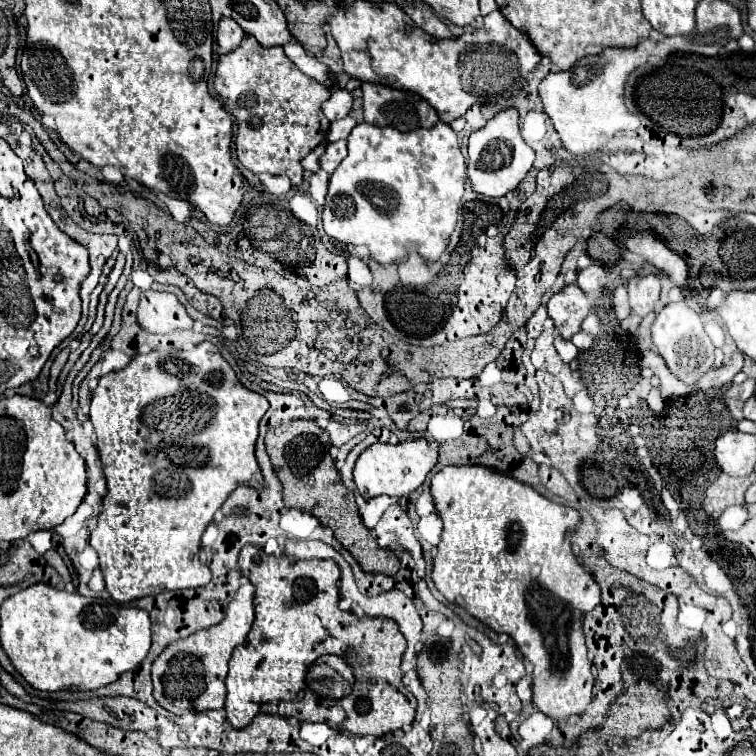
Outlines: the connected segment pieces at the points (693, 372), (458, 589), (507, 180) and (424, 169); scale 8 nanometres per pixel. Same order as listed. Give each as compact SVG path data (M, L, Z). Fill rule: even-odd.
M668 303L652 323L652 343L658 347L660 355L664 357L667 371L672 371L678 379L686 383L696 383L704 371L708 371L714 363L714 345L704 331L704 323L696 309L688 303Z
M484 465L444 467L430 481L434 481L436 513L444 521L432 569L432 581L438 591L496 633L508 633L516 641L520 653L534 665L532 701L542 713L556 721L584 713L594 697L594 677L582 621L600 603L600 587L572 551L570 537L582 521L580 513L546 499L512 475Z
M508 107L496 113L486 127L474 131L468 141L468 157L468 177L474 191L488 197L502 197L514 191L534 163L534 151L526 145L518 127L518 111Z
M438 121L432 129L414 129L400 133L394 127L376 127L360 123L348 135L348 155L344 163L330 175L328 195L322 211L324 231L342 245L364 245L370 257L382 265L404 257L410 245L418 245L418 253L436 261L456 227L458 207L464 193L464 155L458 137L450 125Z

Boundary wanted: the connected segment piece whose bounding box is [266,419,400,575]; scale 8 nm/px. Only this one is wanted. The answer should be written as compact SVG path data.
M312 419L288 421L268 429L266 451L274 463L278 479L282 481L286 507L298 507L316 515L324 527L330 527L334 531L336 539L356 557L366 573L396 575L400 569L400 559L390 549L382 549L374 533L364 525L354 501L354 493L342 483L334 467L334 459L328 453L330 447L322 437L324 429L318 427Z

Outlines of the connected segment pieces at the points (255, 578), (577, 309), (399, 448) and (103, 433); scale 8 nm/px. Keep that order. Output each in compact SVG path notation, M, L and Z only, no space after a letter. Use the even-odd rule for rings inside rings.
M244 545L242 551L240 551L240 571L244 577L250 579L250 583L256 587L256 599L254 599L254 609L256 609L256 619L252 623L252 629L246 637L246 641L242 645L238 645L232 653L232 659L230 659L230 669L228 669L228 677L226 677L226 687L228 687L228 695L226 695L226 713L228 713L228 721L232 723L234 729L242 729L246 727L258 713L268 713L268 715L282 715L282 717L296 717L298 721L320 721L320 723L326 723L328 727L336 729L336 731L350 731L350 733L356 733L356 735L374 735L374 737L380 737L384 733L390 733L390 731L398 731L402 729L404 725L412 723L414 721L414 715L416 715L416 699L410 691L406 691L404 683L402 683L402 671L400 671L400 661L402 661L402 655L406 651L406 639L404 635L400 633L398 629L398 623L394 619L386 619L386 617L356 617L352 611L342 611L338 607L340 603L340 591L338 591L338 581L340 581L340 567L330 561L330 559L306 559L306 561L300 561L300 559L292 559L292 557L286 557L286 555L280 555L280 557L274 557L274 555L266 555L260 547L256 545ZM322 655L340 655L344 657L352 669L354 669L354 675L356 675L356 681L354 681L354 687L352 687L352 693L342 697L342 699L326 699L326 697L320 697L318 693L314 693L312 689L306 687L304 683L304 677L306 677L306 671L308 667Z
M576 283L564 285L548 301L548 315L564 339L570 339L580 331L580 323L588 313L590 301Z
M412 439L412 441L404 441L398 445L384 445L384 443L376 443L370 445L356 461L354 467L354 483L358 487L358 493L364 499L376 497L376 495L390 495L390 497L404 497L410 495L412 491L416 491L426 475L432 471L432 467L436 465L438 459L438 451L436 447L432 447L426 439Z
M200 343L192 351L174 351L174 353L162 353L162 351L150 351L144 355L136 355L122 371L108 373L98 379L96 389L92 391L92 403L90 403L90 419L94 423L94 431L98 435L98 453L104 463L104 475L108 481L108 493L102 499L102 513L98 515L96 529L90 533L90 545L98 553L100 569L104 575L106 591L116 603L128 603L140 597L158 595L162 591L176 591L176 589L190 589L190 587L202 587L208 585L212 579L212 573L208 565L204 565L198 557L200 553L200 537L204 529L214 519L216 509L230 497L230 493L240 487L252 487L252 489L266 489L266 481L262 477L260 465L254 455L254 445L258 439L258 423L268 411L268 399L260 393L254 393L246 389L234 369L226 363L226 359L220 355L218 347L214 343Z

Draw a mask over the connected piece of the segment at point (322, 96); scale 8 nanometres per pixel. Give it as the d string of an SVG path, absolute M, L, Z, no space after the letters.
M246 35L234 51L230 51L218 59L214 89L216 89L218 97L222 99L222 103L226 105L226 109L236 117L236 123L238 123L236 135L236 157L238 157L238 161L248 171L252 171L256 175L262 175L262 173L288 175L290 183L294 187L300 187L302 179L304 179L302 159L312 149L316 149L322 141L326 141L326 135L330 129L328 119L322 115L322 103L326 99L330 99L328 87L324 83L318 83L318 81L310 79L308 75L304 75L286 57L282 47L264 49L252 35Z

